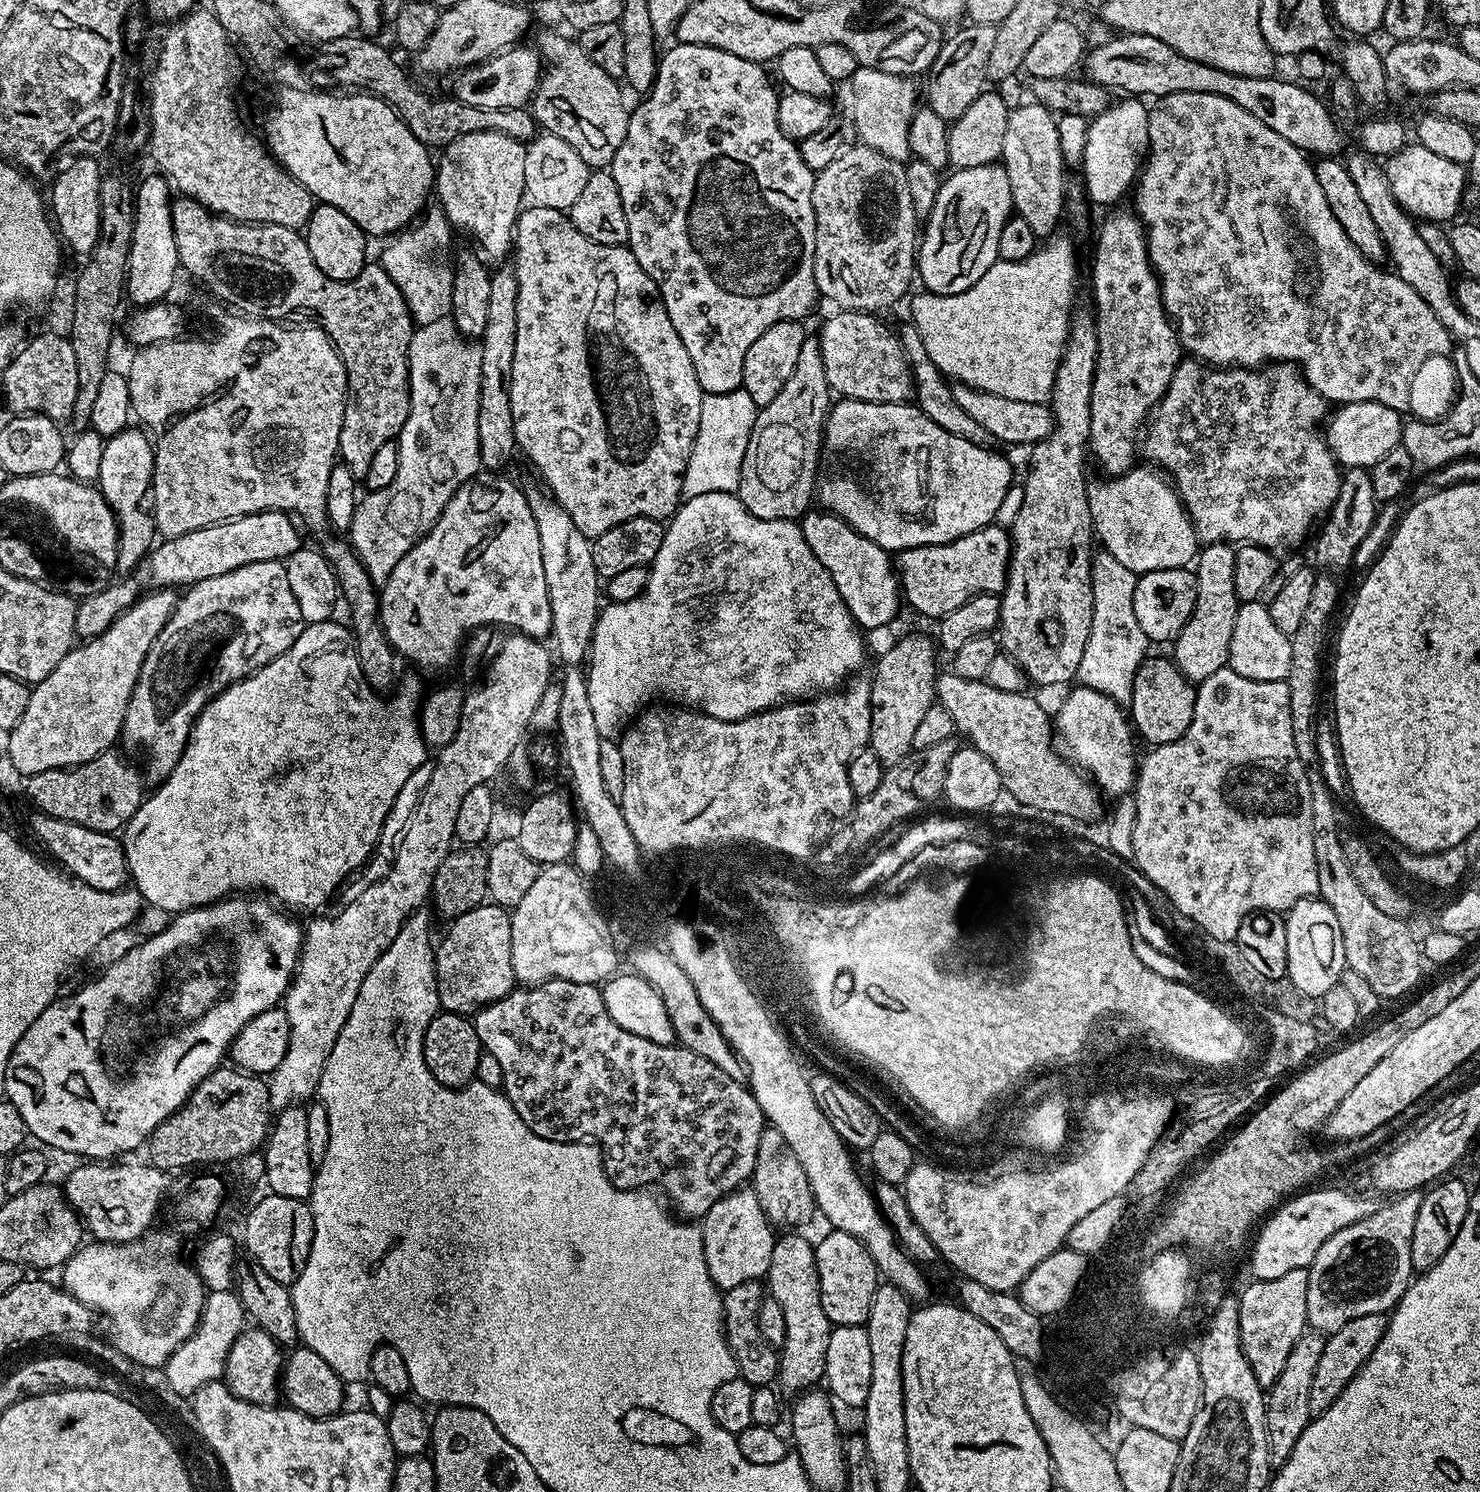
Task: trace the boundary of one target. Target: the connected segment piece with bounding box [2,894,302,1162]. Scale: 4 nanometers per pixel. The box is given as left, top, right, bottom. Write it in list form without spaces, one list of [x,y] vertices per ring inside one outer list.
[[[233,894],[217,900],[215,904],[190,908],[173,915],[161,932],[151,933],[144,938],[148,940],[134,945],[129,952],[122,953],[109,968],[102,969],[81,992],[76,992],[73,996],[61,995],[50,1006],[46,1006],[34,1026],[30,1026],[30,1030],[26,1030],[26,1034],[22,1034],[22,1038],[14,1046],[6,1070],[6,1086],[2,1089],[3,1095],[18,1110],[18,1114],[22,1114],[28,1136],[49,1149],[57,1148],[60,1152],[80,1155],[80,1158],[87,1158],[92,1162],[108,1162],[113,1158],[123,1157],[120,1156],[123,1152],[143,1149],[152,1131],[166,1118],[170,1118],[170,1114],[179,1110],[189,1094],[196,1089],[198,1082],[202,1082],[202,1078],[210,1075],[215,1068],[221,1067],[223,1060],[220,1059],[229,1055],[232,1040],[238,1030],[242,1030],[242,1026],[246,1026],[250,1018],[262,1014],[262,1010],[275,1008],[283,1001],[288,985],[292,982],[292,973],[296,971],[296,962],[300,959],[302,943],[301,925],[288,920],[287,915],[289,916],[287,911],[281,910],[271,899],[260,894]]]

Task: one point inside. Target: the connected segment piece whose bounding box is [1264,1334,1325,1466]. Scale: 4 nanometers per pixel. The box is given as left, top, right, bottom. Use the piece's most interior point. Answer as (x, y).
(1287, 1405)

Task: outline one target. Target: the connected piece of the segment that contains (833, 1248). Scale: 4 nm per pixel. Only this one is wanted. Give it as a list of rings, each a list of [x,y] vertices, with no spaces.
[[[828,1230],[819,1241],[815,1241],[818,1282],[822,1294],[822,1310],[832,1325],[859,1324],[867,1325],[870,1306],[878,1287],[878,1273],[874,1258],[862,1246],[858,1237],[848,1233]]]

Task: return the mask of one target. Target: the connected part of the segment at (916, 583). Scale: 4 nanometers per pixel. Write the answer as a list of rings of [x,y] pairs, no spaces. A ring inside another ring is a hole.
[[[993,522],[977,532],[966,534],[945,544],[908,548],[895,557],[903,599],[916,612],[939,618],[958,610],[962,602],[983,592],[1000,594],[1008,578],[1008,559],[1012,557],[1012,542],[1007,527]]]

